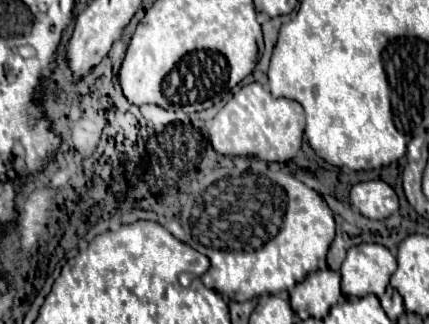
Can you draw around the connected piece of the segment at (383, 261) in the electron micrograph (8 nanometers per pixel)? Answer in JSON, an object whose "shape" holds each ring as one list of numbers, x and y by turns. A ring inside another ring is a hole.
{"shape":[[375,243,355,245,341,265,341,291,347,297,365,297,369,293,381,297,395,269,397,261,387,247]]}

